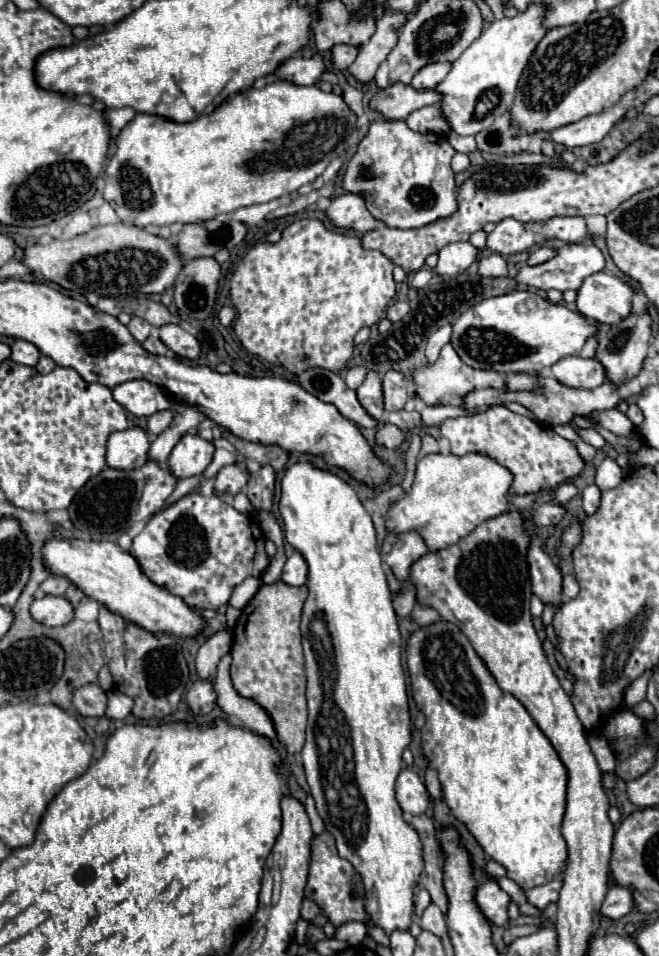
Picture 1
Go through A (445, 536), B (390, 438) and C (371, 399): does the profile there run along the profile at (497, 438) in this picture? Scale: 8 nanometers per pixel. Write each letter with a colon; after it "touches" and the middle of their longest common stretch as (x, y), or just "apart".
A: touches (489, 458)
B: apart
C: apart

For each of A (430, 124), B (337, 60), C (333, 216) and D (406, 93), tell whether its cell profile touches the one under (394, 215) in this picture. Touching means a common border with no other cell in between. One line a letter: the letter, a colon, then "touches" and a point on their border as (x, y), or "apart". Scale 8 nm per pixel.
A: touches (420, 132)
B: apart
C: touches (365, 205)
D: touches (394, 120)

